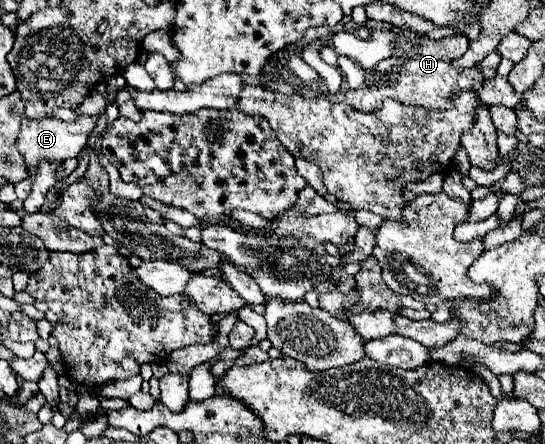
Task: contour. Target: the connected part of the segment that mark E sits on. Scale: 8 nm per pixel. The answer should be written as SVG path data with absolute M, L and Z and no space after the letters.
M98 114L94 116L78 116L74 122L64 122L58 118L36 118L30 120L24 116L22 124L20 124L20 134L18 134L18 152L24 156L24 162L28 164L28 176L36 174L38 164L42 160L54 160L54 162L64 162L68 158L76 158L86 142L88 136L92 134L92 130L98 124Z

